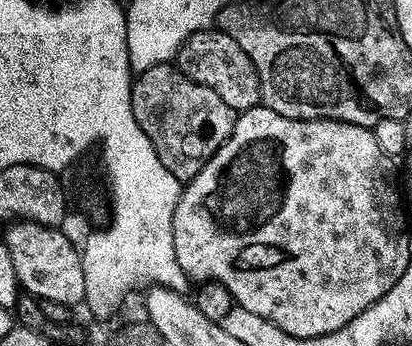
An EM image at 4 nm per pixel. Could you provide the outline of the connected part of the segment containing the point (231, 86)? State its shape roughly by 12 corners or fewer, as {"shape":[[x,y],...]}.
{"shape":[[193,33],[176,67],[236,111],[262,92],[256,67],[232,35]]}

